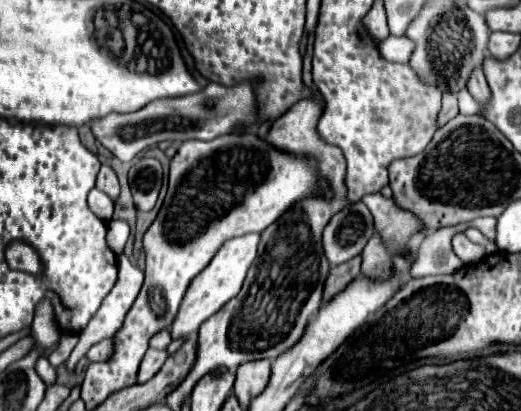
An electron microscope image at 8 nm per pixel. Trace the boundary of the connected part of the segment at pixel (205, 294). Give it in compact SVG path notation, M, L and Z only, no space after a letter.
M247 234L243 238L227 240L221 246L221 250L209 262L209 266L203 272L199 272L199 276L189 284L187 296L183 298L183 304L179 306L179 312L175 316L175 324L171 324L171 338L173 340L187 338L187 336L195 334L199 330L199 326L209 316L213 316L215 312L219 312L223 308L223 304L227 304L233 296L239 294L241 284L245 280L245 274L247 274L251 262L255 260L257 244L259 244L259 234Z

